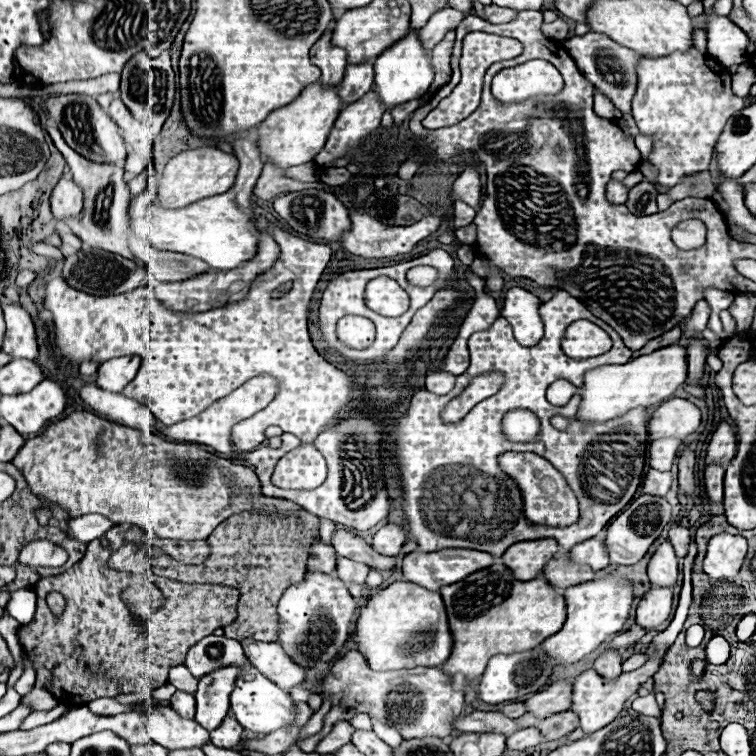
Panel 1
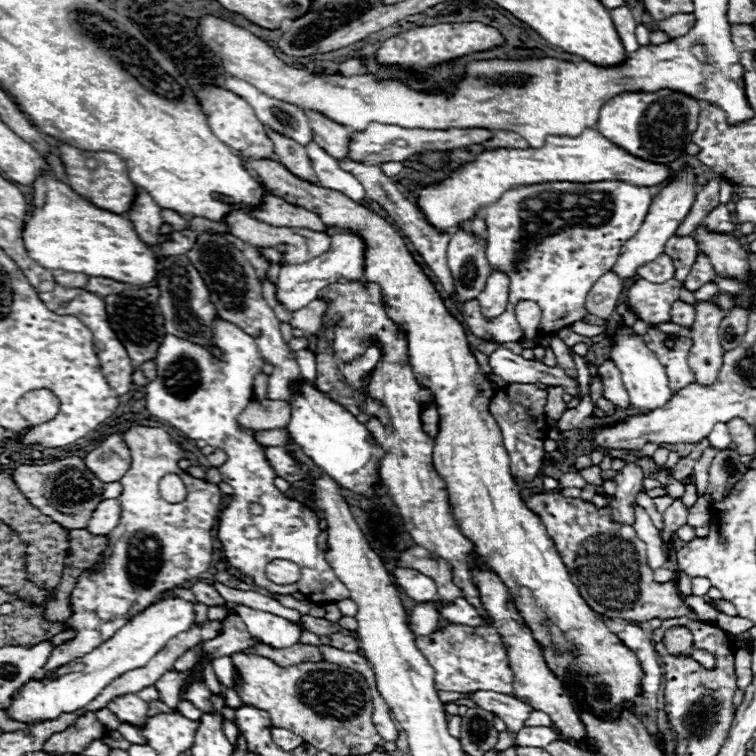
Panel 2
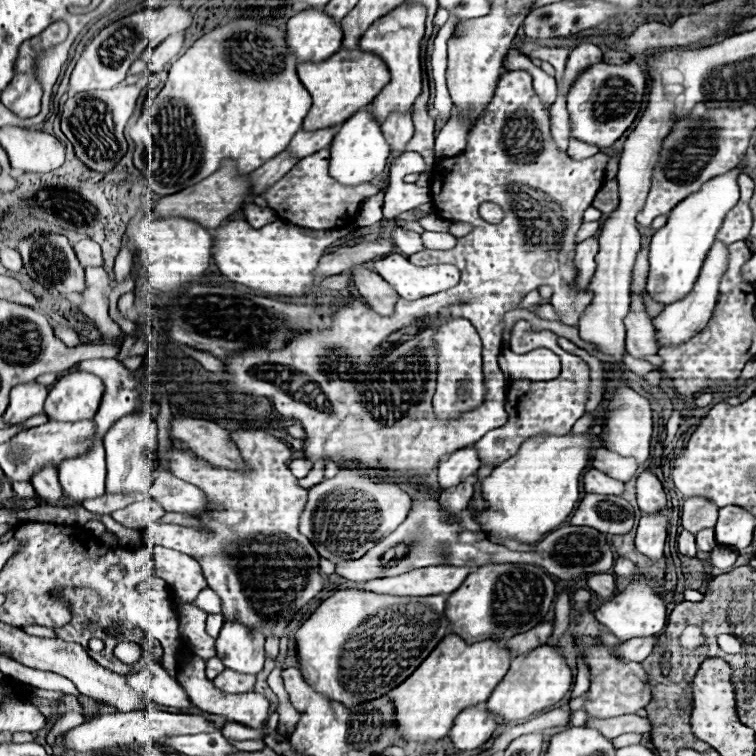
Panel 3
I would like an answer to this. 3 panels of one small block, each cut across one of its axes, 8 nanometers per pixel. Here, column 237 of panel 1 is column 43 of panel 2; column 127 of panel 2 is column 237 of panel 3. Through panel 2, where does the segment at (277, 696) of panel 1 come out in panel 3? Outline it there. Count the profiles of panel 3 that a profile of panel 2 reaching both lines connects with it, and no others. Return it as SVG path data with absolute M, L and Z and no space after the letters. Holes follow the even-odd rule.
M224 622L216 638L216 652L226 668L242 674L258 674L264 666L264 636L242 628L242 624Z

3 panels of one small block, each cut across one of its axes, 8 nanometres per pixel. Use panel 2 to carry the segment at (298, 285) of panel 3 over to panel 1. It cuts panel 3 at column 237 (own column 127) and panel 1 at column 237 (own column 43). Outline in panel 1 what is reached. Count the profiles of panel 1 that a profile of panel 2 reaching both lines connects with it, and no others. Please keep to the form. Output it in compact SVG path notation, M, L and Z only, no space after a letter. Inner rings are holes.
M236 138L232 142L234 154L240 160L240 170L234 186L224 196L212 196L188 204L184 208L162 208L156 200L146 206L146 198L150 198L148 190L130 198L128 204L128 228L134 236L148 240L156 250L180 252L188 256L196 256L210 264L210 268L232 270L252 258L258 244L258 230L252 220L250 194L262 172L262 158L256 140Z

